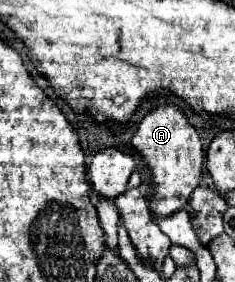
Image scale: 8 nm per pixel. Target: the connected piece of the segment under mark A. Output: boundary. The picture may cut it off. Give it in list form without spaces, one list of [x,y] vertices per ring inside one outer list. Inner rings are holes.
[[[160,104],[152,108],[138,124],[136,134],[132,136],[132,146],[146,158],[154,182],[158,184],[154,200],[150,200],[152,214],[168,216],[180,210],[188,202],[196,186],[200,184],[202,166],[204,166],[204,150],[200,136],[196,128],[188,122],[184,110],[174,104]]]

